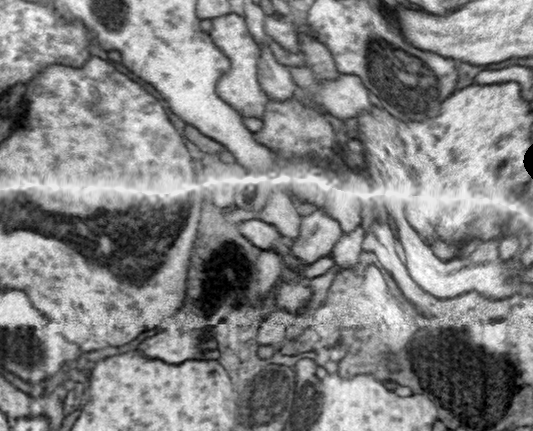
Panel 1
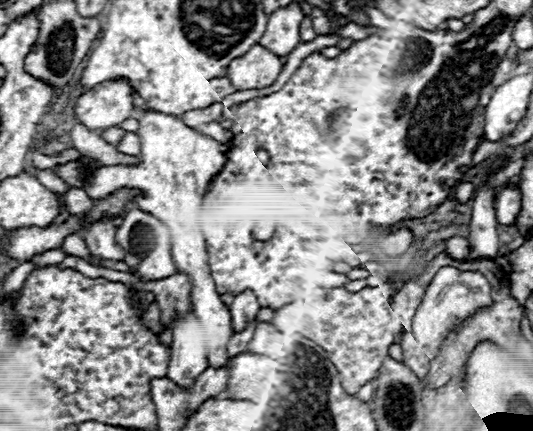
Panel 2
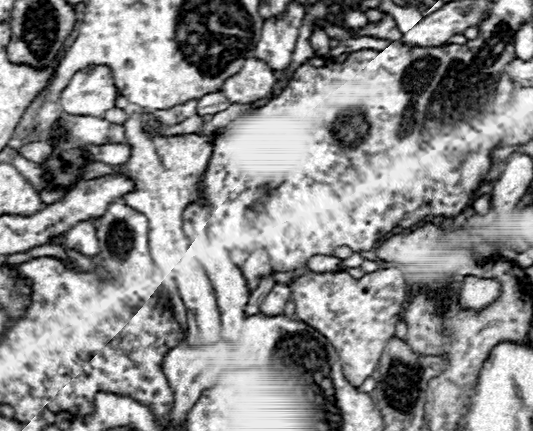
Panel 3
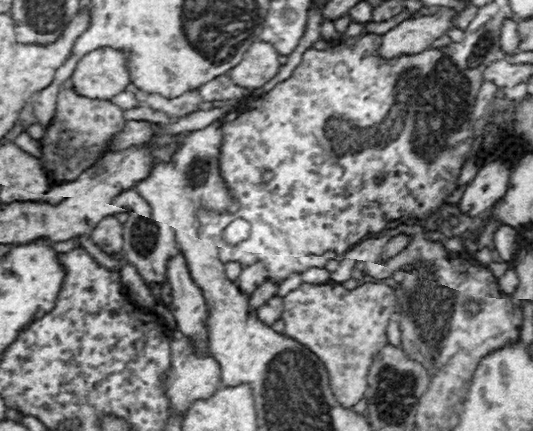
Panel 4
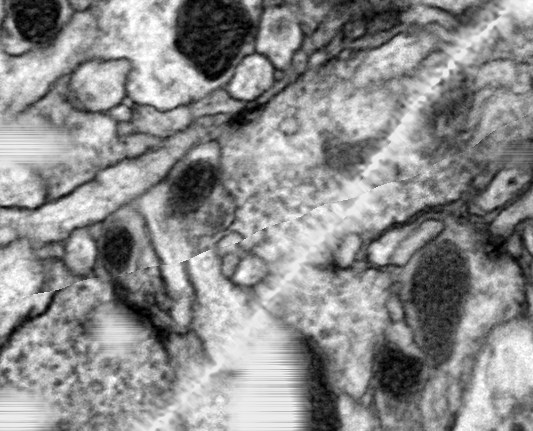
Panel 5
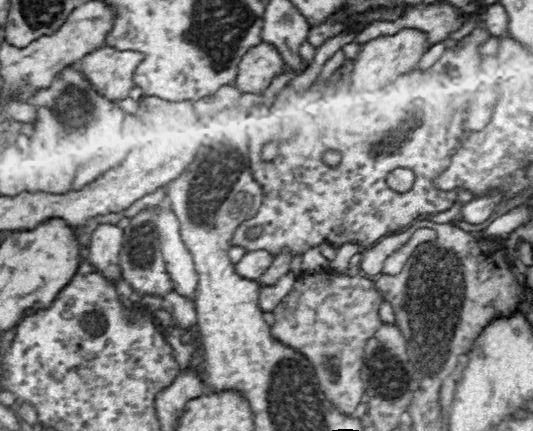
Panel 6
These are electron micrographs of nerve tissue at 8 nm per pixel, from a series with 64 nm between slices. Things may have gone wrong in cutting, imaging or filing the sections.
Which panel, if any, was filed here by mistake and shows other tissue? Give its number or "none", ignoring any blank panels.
1

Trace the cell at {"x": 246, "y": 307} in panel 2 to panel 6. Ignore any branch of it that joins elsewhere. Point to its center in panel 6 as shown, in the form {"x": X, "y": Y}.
{"x": 253, "y": 266}

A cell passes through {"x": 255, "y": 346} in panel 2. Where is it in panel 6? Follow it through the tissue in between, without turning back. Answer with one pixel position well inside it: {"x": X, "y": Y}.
{"x": 270, "y": 297}

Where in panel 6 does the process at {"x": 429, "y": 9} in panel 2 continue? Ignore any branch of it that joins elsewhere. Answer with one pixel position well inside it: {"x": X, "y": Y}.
{"x": 382, "y": 59}

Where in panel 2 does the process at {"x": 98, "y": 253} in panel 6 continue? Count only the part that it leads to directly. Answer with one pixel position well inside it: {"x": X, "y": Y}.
{"x": 100, "y": 238}

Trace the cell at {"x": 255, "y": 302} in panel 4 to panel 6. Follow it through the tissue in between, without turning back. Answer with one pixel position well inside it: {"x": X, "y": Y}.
{"x": 282, "y": 264}

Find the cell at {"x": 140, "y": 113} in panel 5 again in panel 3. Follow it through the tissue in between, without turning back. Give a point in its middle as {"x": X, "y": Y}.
{"x": 169, "y": 117}

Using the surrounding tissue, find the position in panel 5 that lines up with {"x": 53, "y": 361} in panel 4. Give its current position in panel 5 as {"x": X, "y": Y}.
{"x": 48, "y": 360}

